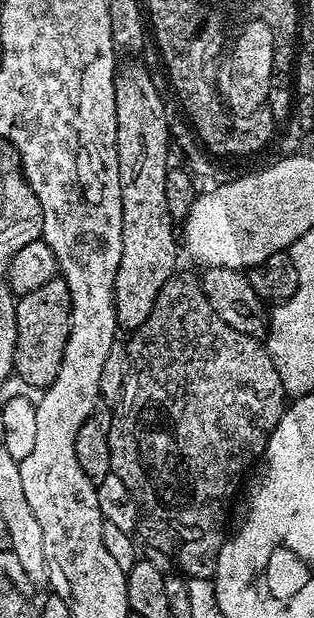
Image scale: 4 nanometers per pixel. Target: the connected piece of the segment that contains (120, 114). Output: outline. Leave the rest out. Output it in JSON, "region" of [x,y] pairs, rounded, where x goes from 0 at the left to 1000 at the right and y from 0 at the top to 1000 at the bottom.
{"region":[[[389,99],[369,121],[366,188],[379,304],[392,317],[392,414],[379,414],[379,440],[366,440],[366,511],[389,536],[420,537],[449,529],[468,511],[481,511],[506,466],[519,466],[525,455],[567,435],[570,385],[529,325],[529,290],[545,270],[532,181],[522,180],[529,160],[513,159],[471,110],[449,100]]]}

